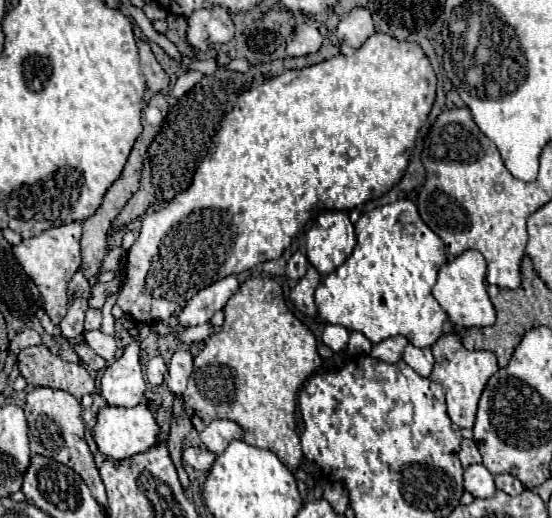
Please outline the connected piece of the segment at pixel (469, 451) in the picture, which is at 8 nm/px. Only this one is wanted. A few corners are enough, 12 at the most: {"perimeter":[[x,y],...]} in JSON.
{"perimeter":[[462,440],[458,456],[464,468],[482,462],[474,440]]}

